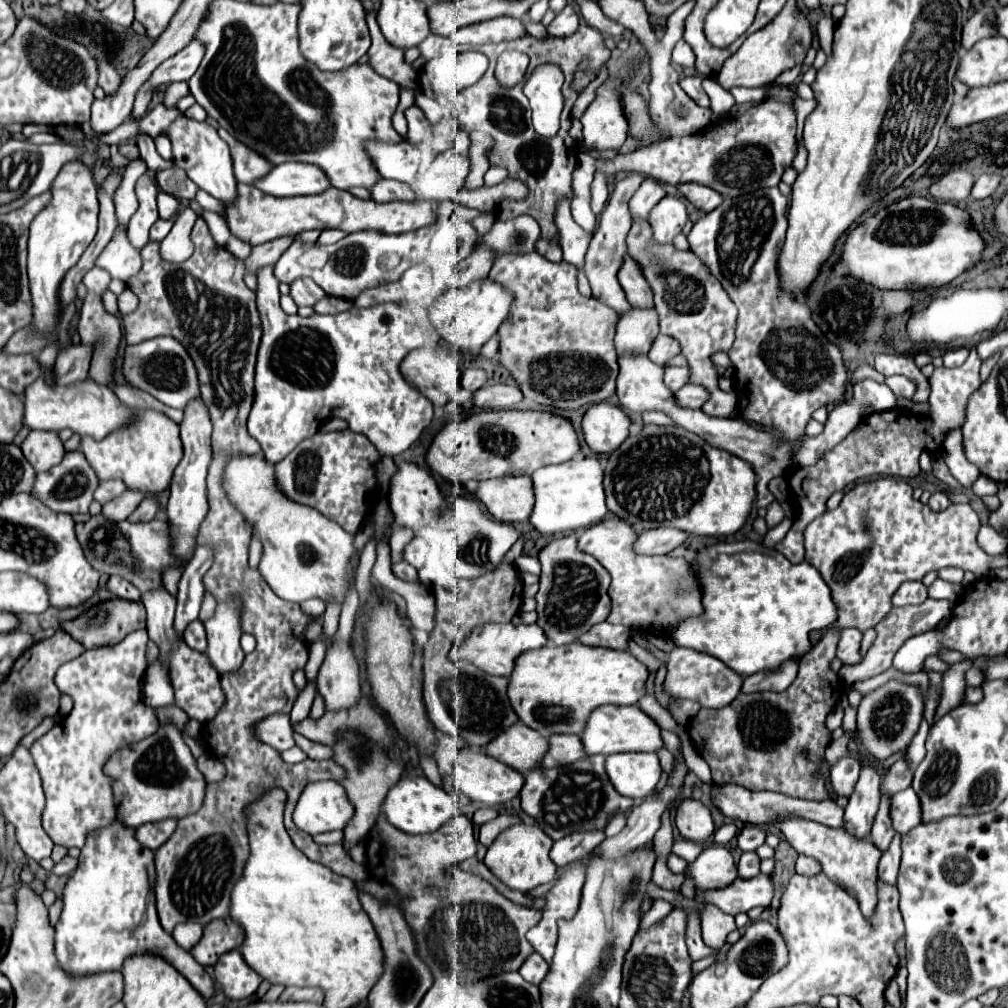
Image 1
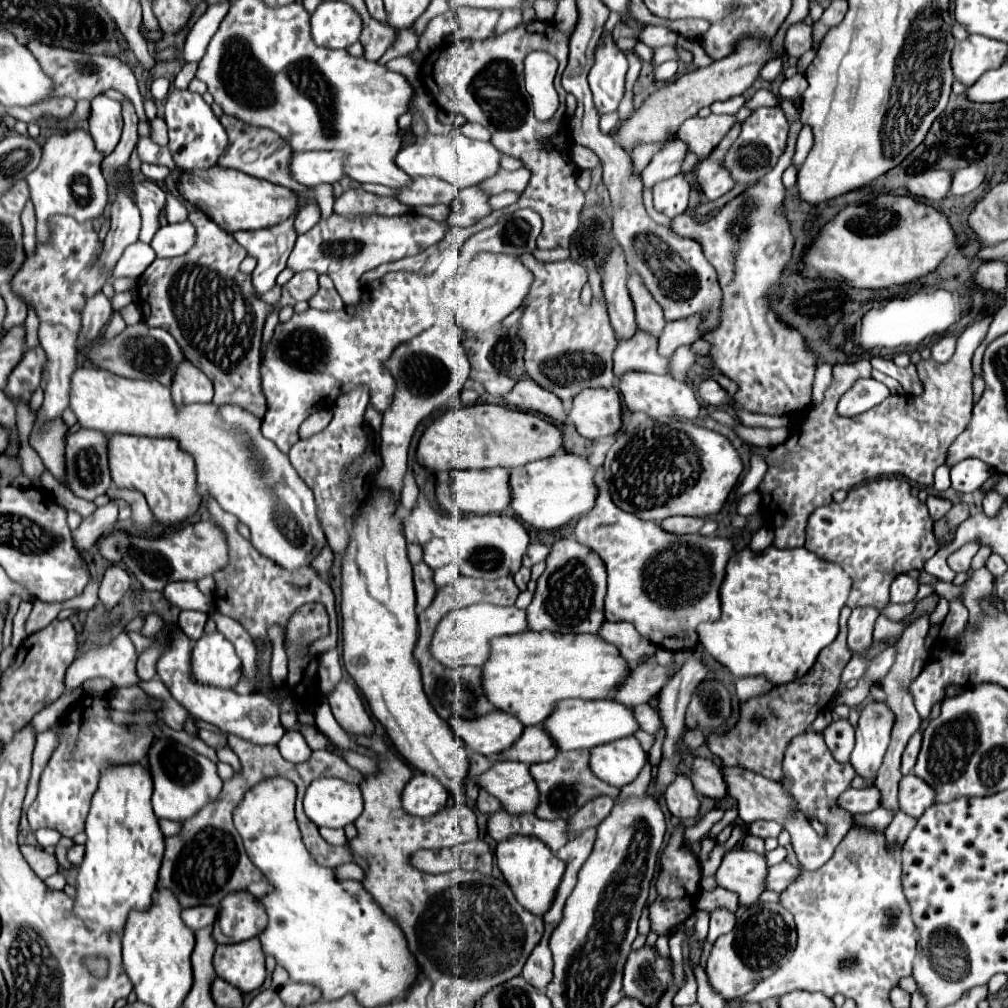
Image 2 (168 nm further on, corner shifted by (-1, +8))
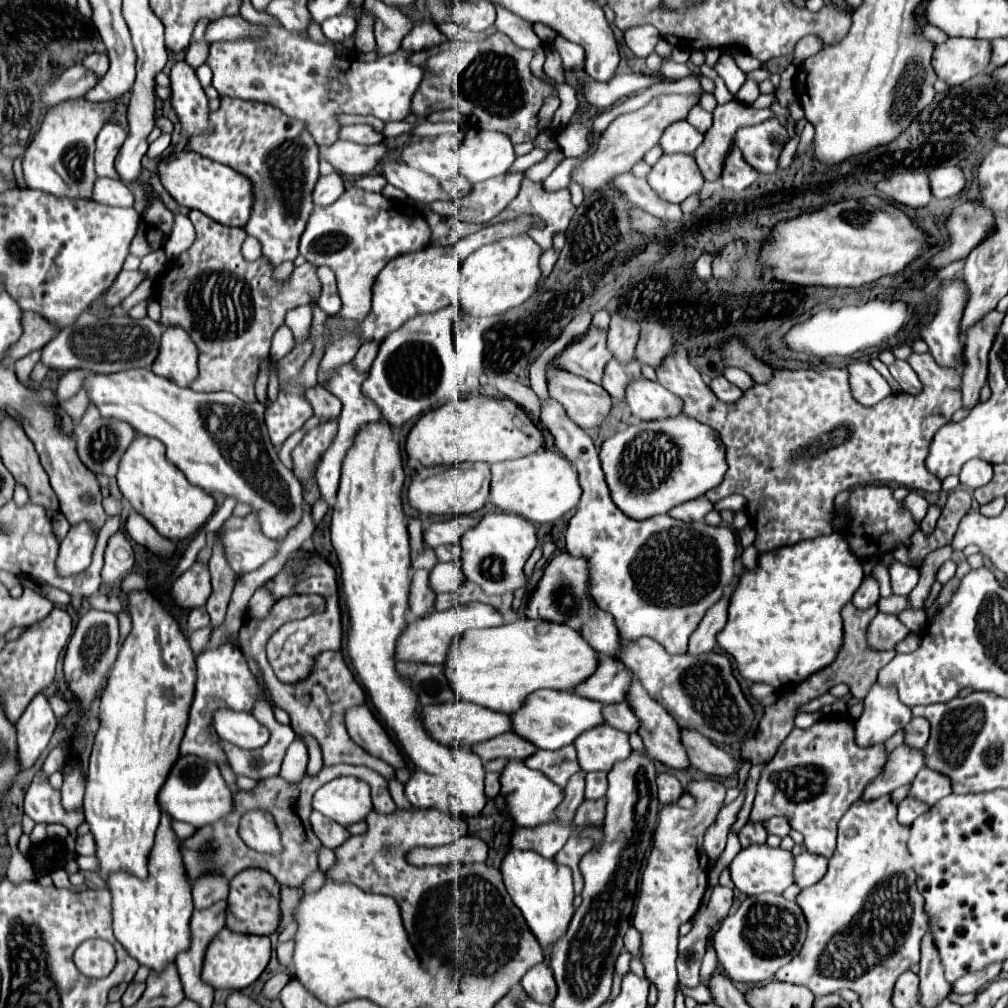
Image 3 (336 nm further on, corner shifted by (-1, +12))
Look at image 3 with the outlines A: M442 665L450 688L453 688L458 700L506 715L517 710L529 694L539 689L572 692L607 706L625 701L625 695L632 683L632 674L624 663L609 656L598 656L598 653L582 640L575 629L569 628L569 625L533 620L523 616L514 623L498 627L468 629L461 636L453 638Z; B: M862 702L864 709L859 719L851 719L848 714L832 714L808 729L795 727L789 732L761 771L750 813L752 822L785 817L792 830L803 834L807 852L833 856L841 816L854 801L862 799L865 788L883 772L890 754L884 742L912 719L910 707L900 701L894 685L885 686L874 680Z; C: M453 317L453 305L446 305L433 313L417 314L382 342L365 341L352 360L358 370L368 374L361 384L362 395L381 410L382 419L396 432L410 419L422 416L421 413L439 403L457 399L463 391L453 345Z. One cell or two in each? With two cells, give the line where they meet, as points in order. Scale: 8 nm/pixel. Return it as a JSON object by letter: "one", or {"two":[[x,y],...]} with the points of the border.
{"A":{"two":[[598,656],[593,672],[581,680],[572,691]]},"B":{"two":[[856,719],[853,729],[855,741],[859,745],[865,747],[877,742],[883,742]]},"C":{"two":[[380,342],[374,358],[368,373]]}}

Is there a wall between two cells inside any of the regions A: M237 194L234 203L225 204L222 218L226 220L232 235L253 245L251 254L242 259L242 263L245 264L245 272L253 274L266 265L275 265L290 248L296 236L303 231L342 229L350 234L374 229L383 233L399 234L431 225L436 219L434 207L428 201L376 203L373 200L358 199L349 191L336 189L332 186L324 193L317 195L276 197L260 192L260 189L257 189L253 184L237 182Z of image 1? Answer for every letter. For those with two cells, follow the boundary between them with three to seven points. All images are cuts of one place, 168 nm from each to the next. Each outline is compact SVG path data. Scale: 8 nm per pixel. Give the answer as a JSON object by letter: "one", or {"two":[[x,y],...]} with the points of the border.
{"A":{"two":[[295,237],[293,235],[279,236],[253,246]]}}

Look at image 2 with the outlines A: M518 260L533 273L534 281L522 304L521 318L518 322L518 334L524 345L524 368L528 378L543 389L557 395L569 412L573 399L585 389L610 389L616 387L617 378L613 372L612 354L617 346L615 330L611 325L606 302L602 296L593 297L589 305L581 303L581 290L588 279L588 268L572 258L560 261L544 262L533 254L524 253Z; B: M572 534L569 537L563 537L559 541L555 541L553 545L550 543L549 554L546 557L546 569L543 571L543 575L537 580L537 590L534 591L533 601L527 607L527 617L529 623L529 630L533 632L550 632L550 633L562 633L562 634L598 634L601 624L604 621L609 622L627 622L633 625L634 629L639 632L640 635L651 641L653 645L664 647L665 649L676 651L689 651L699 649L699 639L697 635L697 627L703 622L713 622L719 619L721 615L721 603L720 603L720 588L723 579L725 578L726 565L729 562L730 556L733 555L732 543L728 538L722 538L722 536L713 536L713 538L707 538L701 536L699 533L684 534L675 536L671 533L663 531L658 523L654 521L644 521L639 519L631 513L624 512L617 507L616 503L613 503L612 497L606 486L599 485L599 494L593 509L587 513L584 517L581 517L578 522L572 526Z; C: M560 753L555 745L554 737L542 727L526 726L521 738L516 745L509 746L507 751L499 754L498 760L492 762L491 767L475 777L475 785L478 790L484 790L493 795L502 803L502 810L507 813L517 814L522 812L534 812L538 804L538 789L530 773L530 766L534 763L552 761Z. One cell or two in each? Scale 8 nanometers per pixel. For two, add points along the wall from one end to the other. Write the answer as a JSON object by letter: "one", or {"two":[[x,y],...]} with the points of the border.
{"A":"one","B":{"two":[[572,533],[579,543],[588,546],[601,559],[606,569],[605,619]]},"C":{"two":[[498,760],[518,760],[529,766]]}}

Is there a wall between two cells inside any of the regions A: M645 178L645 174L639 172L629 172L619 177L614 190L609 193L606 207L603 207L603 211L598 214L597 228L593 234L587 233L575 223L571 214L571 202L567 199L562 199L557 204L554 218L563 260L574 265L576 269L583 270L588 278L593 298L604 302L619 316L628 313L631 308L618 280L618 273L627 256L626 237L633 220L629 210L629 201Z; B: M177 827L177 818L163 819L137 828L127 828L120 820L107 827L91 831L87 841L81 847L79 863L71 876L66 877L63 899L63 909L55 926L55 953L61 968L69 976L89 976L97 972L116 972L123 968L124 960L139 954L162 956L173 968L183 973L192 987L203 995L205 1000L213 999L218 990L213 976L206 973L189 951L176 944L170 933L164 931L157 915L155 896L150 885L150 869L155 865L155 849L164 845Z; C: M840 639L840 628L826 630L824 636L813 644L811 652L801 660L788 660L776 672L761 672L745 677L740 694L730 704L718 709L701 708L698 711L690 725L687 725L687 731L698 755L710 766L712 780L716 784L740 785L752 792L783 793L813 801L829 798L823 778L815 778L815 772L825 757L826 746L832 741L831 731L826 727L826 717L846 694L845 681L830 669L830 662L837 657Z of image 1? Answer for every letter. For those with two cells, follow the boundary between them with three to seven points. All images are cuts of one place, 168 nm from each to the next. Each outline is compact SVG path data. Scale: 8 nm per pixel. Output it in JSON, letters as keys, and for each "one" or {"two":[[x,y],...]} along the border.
{"A":{"two":[[591,234],[584,253],[583,269]]},"B":{"two":[[137,828],[134,833],[135,838],[141,844],[154,850]]},"C":{"two":[[798,661],[797,672],[784,690],[740,692]]}}

